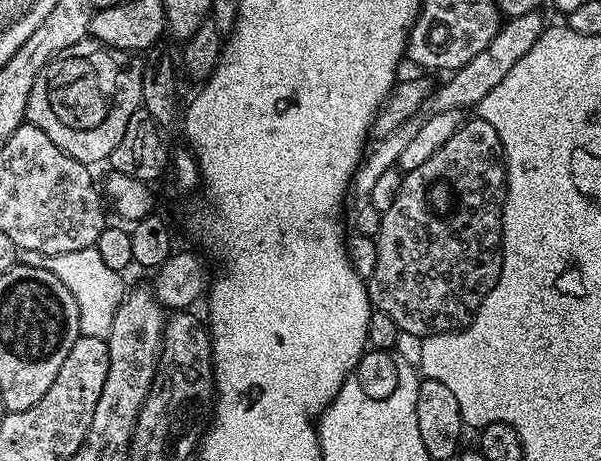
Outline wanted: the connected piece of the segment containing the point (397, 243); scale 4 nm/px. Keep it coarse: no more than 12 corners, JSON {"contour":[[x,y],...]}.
{"contour":[[483,118],[403,177],[371,307],[423,338],[502,267],[506,159]]}

